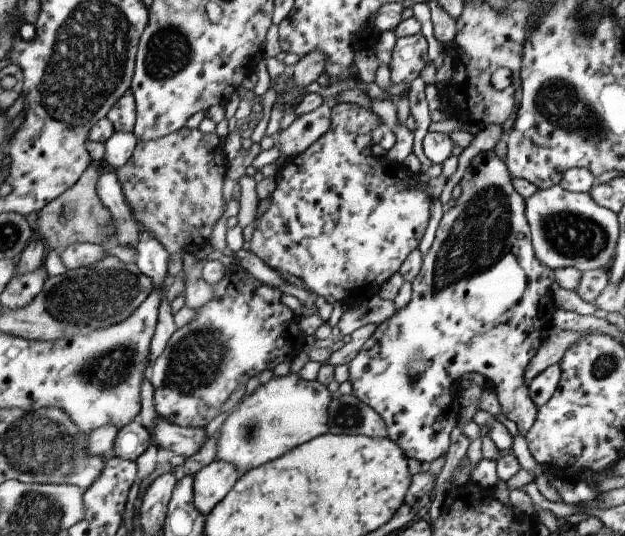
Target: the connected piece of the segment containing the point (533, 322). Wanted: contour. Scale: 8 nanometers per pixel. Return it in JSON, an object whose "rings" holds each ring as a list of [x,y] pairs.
{"rings":[[[488,151],[486,153],[479,153],[476,155],[470,165],[466,168],[465,172],[463,173],[462,179],[459,181],[459,186],[461,189],[461,194],[456,200],[456,204],[454,207],[449,208],[447,211],[444,211],[442,214],[442,217],[438,223],[438,226],[435,230],[434,238],[431,243],[431,246],[429,250],[427,251],[426,255],[421,257],[421,266],[418,272],[418,275],[415,275],[413,277],[413,280],[411,281],[411,298],[410,301],[400,310],[396,310],[394,312],[393,316],[390,316],[386,321],[383,321],[382,323],[379,323],[378,325],[375,325],[375,330],[374,332],[368,337],[360,349],[358,349],[358,352],[356,353],[355,357],[347,363],[347,369],[348,369],[348,377],[347,381],[351,385],[351,393],[356,396],[356,399],[358,401],[361,401],[365,406],[370,407],[370,409],[373,409],[381,418],[382,421],[385,423],[385,428],[387,429],[387,437],[392,440],[394,443],[397,443],[397,446],[403,451],[404,455],[407,458],[414,458],[417,459],[420,463],[422,461],[427,461],[430,462],[432,459],[436,459],[436,457],[443,455],[446,453],[446,450],[448,449],[448,445],[450,445],[450,440],[448,439],[450,430],[452,427],[457,425],[457,419],[458,419],[458,413],[459,413],[459,408],[457,404],[457,399],[459,396],[459,388],[457,387],[457,383],[464,375],[464,373],[472,373],[472,371],[476,373],[482,374],[487,383],[491,388],[493,388],[498,403],[500,404],[500,409],[502,410],[502,414],[504,417],[510,419],[514,425],[517,427],[517,431],[522,434],[523,436],[525,433],[532,427],[534,418],[535,418],[535,413],[537,410],[537,407],[532,403],[532,400],[530,399],[530,396],[528,395],[527,392],[527,387],[525,383],[523,382],[523,371],[525,370],[524,368],[526,367],[526,364],[528,363],[528,360],[536,353],[536,350],[538,349],[538,346],[541,344],[541,342],[544,340],[544,336],[547,335],[550,330],[552,329],[552,323],[551,323],[551,317],[553,316],[553,313],[555,312],[555,303],[550,300],[549,297],[549,285],[552,283],[552,281],[555,281],[554,277],[554,272],[549,268],[546,267],[545,265],[542,265],[535,257],[533,254],[533,249],[531,246],[531,235],[529,234],[529,225],[527,224],[525,215],[524,215],[524,200],[520,195],[518,195],[517,191],[514,191],[514,188],[512,187],[511,184],[511,175],[508,173],[507,167],[505,166],[505,163],[501,160],[496,158],[492,151]]]}

